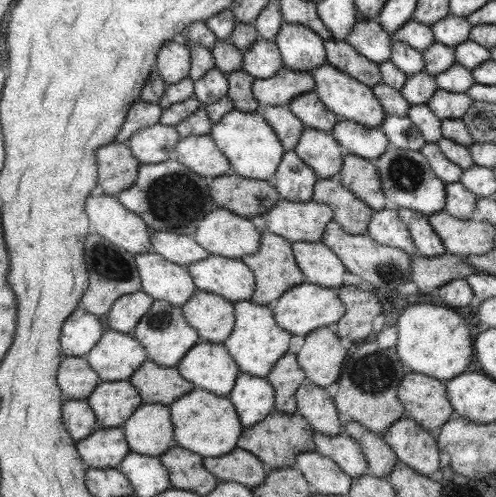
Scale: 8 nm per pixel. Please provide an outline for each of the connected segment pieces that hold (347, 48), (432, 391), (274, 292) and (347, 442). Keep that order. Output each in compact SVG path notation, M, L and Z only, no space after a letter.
M333 38L326 40L324 41L324 50L327 64L331 64L337 70L348 74L361 84L372 87L381 83L378 64L361 56L355 48L347 44L347 41Z
M405 374L397 398L403 404L405 416L413 419L420 428L432 431L455 416L445 396L445 383L423 374Z
M261 232L261 236L259 236L259 249L254 253L242 256L240 261L244 262L254 274L255 286L250 298L253 304L270 306L288 288L303 283L304 280L304 274L297 266L293 256L291 242L271 232Z
M313 431L315 451L329 457L351 478L367 474L367 461L361 447L349 436L326 434Z

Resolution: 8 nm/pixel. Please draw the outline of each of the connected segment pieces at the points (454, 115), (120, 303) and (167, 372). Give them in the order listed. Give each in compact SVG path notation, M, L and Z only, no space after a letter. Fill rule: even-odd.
M438 88L427 99L426 105L436 118L443 120L462 119L471 103L471 98L465 93L451 93Z
M141 290L131 294L118 295L107 316L103 318L106 327L130 334L139 319L147 312L151 303L151 296Z
M145 359L128 381L136 389L143 403L171 404L180 396L194 389L194 384L185 380L175 366L162 367Z

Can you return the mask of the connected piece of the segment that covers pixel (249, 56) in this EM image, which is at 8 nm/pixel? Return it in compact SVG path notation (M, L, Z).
M257 37L248 49L242 51L242 69L254 79L271 78L282 67L282 58L274 41Z

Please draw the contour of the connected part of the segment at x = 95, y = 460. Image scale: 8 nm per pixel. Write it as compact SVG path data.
M99 427L85 436L83 440L76 441L77 452L83 463L91 468L117 468L119 462L130 451L122 427Z

